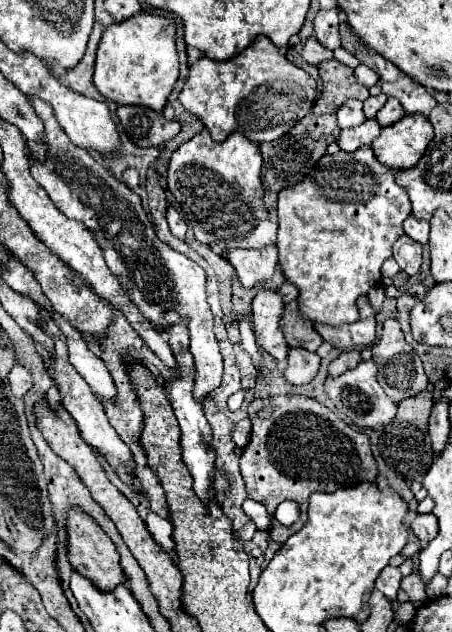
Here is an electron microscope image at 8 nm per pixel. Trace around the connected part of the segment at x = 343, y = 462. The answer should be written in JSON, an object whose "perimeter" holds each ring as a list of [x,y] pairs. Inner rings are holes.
{"perimeter":[[[284,394],[256,398],[248,406],[252,422],[250,442],[240,458],[240,472],[246,482],[246,492],[256,502],[264,504],[272,516],[270,538],[276,544],[284,544],[294,532],[298,532],[308,518],[308,496],[312,492],[336,492],[340,488],[352,488],[360,482],[374,482],[378,476],[376,460],[370,452],[370,440],[364,432],[350,428],[330,408],[314,398]],[[272,406],[274,414],[268,420],[258,418],[258,408]],[[284,500],[294,500],[300,506],[302,516],[292,526],[282,526],[276,518],[276,506]]]}

